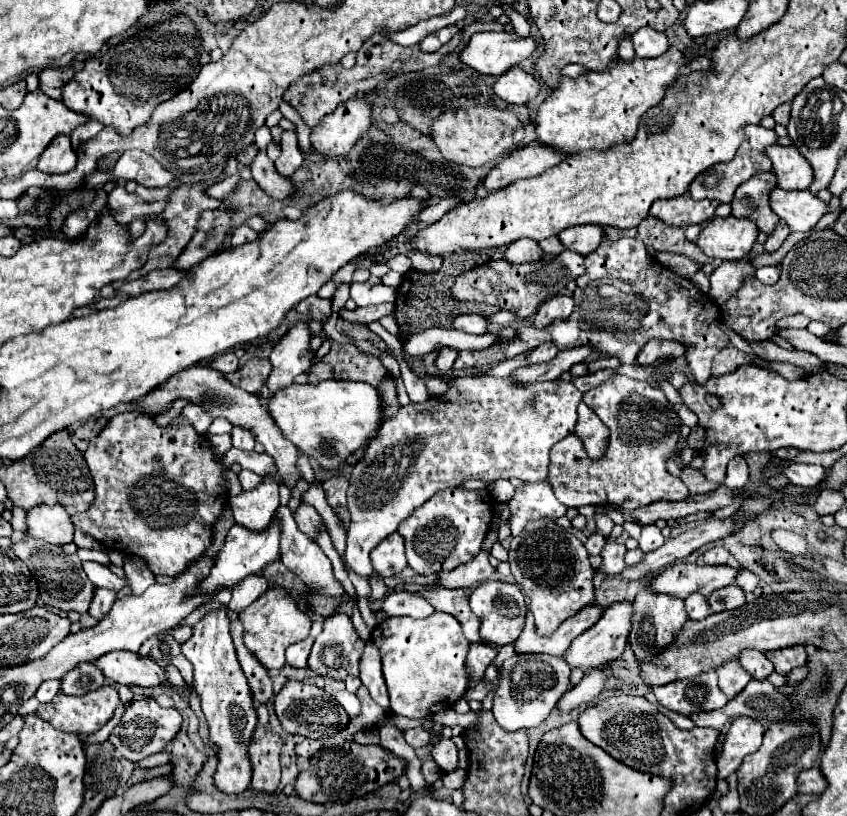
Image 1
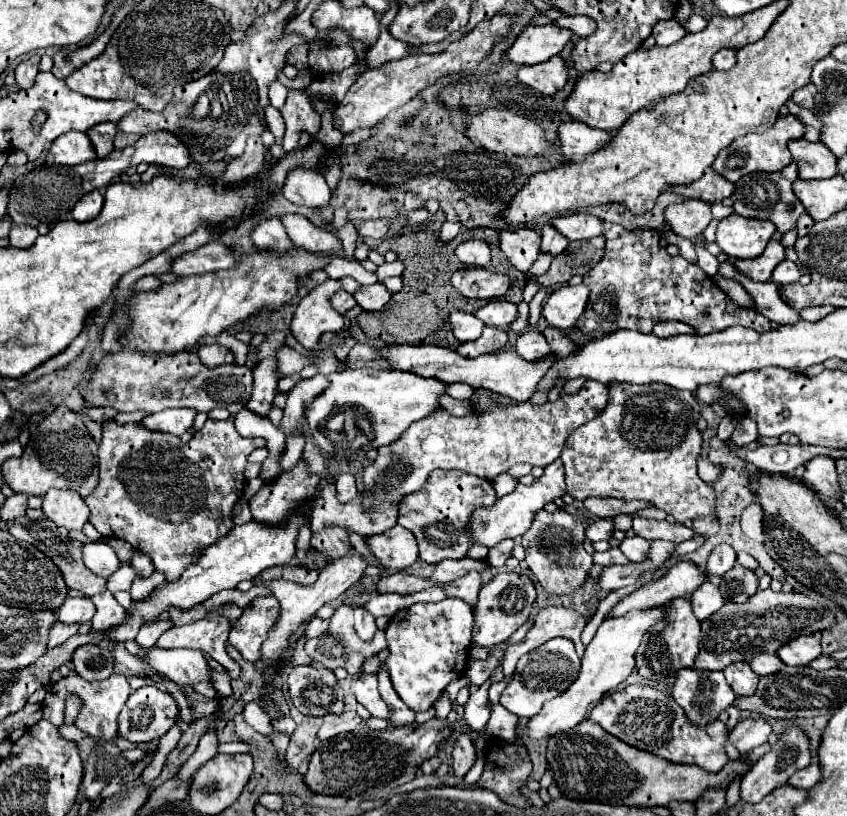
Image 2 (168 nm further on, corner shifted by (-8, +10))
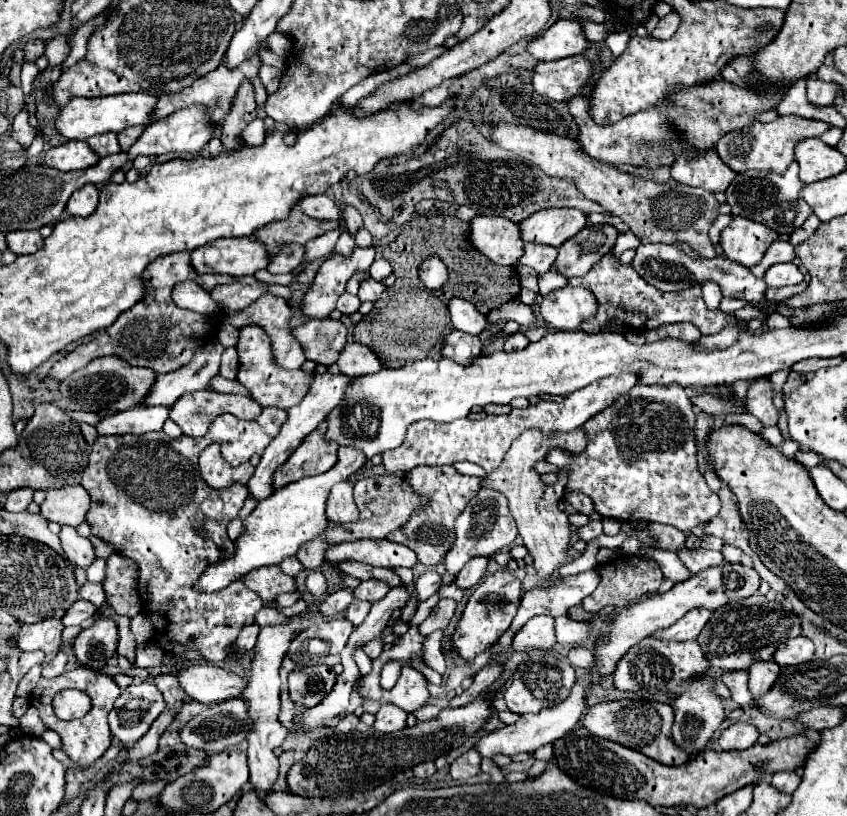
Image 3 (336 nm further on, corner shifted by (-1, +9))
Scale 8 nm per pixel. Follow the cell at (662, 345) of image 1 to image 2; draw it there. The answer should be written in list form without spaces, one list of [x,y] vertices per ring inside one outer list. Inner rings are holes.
[[[659,321],[653,329],[653,333],[661,339],[671,337],[671,335],[681,335],[681,333],[693,333],[693,327],[681,323],[681,321]]]

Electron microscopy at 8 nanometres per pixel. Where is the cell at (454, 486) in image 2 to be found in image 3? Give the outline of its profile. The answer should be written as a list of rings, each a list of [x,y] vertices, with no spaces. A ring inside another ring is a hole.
[[[418,466],[406,474],[406,480],[410,480],[410,486],[414,486],[416,492],[428,496],[430,502],[426,504],[426,508],[418,510],[402,528],[390,532],[386,538],[414,550],[418,562],[436,566],[454,544],[454,520],[458,518],[458,514],[462,514],[462,508],[470,502],[470,498],[480,490],[480,478],[464,476],[454,466]]]

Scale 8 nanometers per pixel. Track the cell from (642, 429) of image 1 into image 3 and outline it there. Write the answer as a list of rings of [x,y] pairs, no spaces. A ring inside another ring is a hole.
[[[638,384],[626,396],[620,396],[610,408],[592,416],[584,428],[590,432],[590,442],[586,452],[578,456],[578,460],[570,460],[564,452],[550,452],[548,462],[556,466],[572,466],[570,480],[566,484],[568,490],[584,492],[592,498],[594,510],[604,518],[626,520],[626,522],[658,522],[670,524],[684,534],[690,534],[692,528],[710,522],[718,516],[720,498],[714,494],[702,472],[698,472],[698,446],[694,438],[694,406],[686,394],[686,390],[678,384],[660,386],[660,384]]]

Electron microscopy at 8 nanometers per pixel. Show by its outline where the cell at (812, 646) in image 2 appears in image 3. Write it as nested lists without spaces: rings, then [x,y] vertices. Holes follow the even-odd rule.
[[[804,636],[788,640],[786,644],[782,644],[774,652],[774,660],[776,660],[776,664],[780,668],[796,666],[796,664],[802,664],[802,662],[810,662],[812,656],[814,656],[814,644],[812,644],[812,640],[808,640]]]

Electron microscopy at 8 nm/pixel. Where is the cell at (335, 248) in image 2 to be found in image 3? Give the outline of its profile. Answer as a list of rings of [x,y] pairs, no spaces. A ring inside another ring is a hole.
[[[340,226],[340,238],[338,238],[338,244],[336,244],[336,252],[346,254],[346,252],[354,250],[354,246],[356,246],[356,242],[350,236],[350,232],[346,230],[346,226]]]

